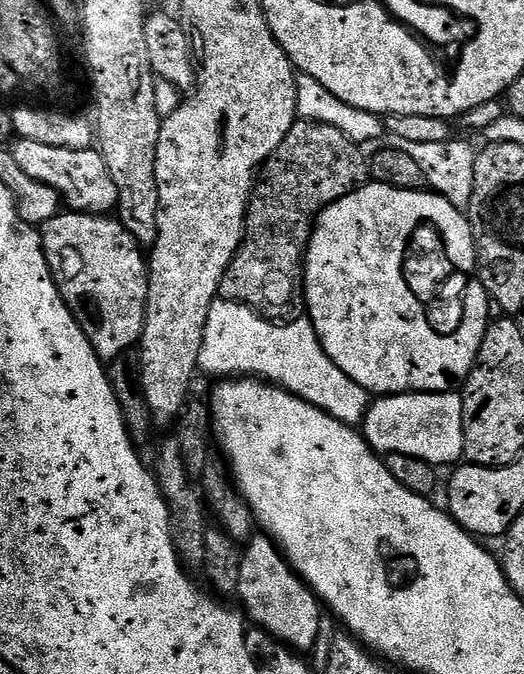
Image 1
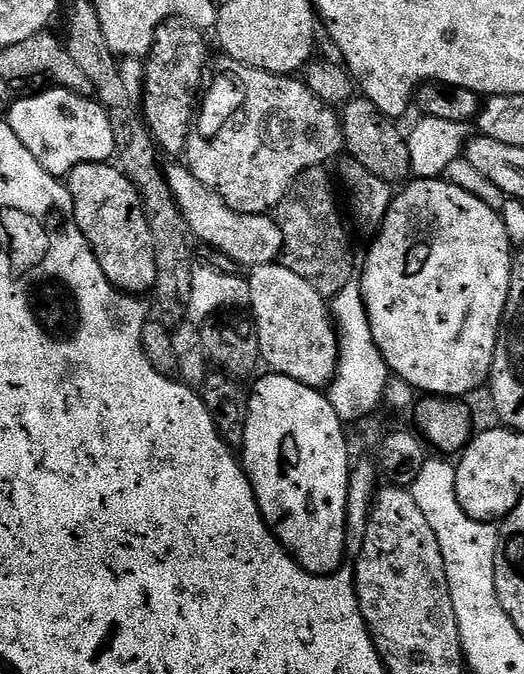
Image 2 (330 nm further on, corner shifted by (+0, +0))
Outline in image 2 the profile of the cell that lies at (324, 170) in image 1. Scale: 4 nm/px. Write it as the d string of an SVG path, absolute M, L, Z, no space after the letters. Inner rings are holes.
M321 166L306 170L292 185L292 189L287 192L274 209L274 219L277 226L282 230L282 238L284 239L284 251L282 253L282 262L290 270L294 270L294 274L298 274L302 278L306 278L306 282L310 282L314 286L314 290L318 290L318 294L322 294L326 298L334 298L338 295L347 284L353 280L354 272L352 272L352 244L348 241L348 232L344 229L344 220L340 217L340 208L336 205L336 192L332 189L332 180L328 177L327 167Z

